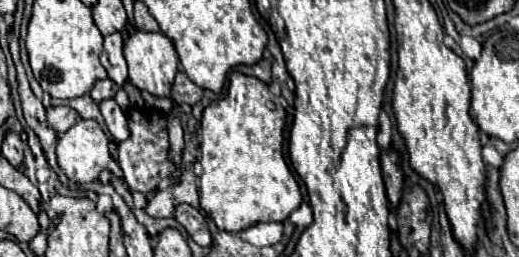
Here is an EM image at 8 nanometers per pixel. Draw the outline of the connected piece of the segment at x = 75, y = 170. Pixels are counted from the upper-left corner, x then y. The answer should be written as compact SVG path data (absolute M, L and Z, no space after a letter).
M78 120L66 134L58 138L58 166L70 182L94 182L112 160L108 144L106 134L94 120Z

